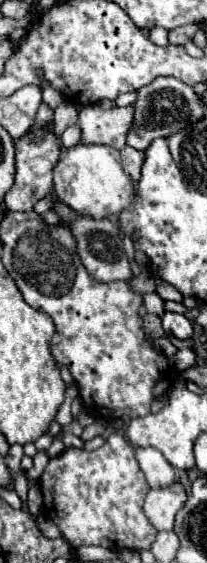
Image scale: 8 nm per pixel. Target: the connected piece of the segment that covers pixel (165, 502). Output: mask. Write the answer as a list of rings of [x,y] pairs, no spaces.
[[[180,482],[168,488],[152,488],[144,502],[144,514],[156,530],[172,530],[176,512],[184,506],[186,490]]]

